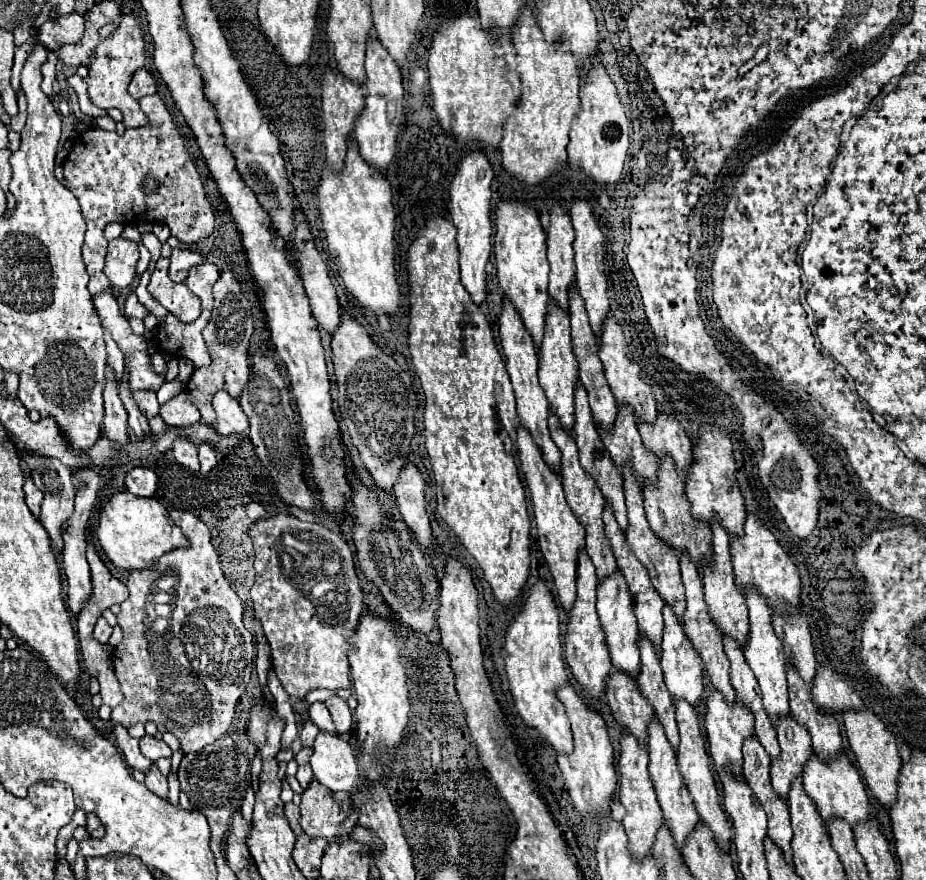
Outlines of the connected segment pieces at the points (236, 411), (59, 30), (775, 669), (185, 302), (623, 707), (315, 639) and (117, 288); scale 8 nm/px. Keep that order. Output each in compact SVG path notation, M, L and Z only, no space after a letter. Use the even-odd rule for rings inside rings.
M218 391L214 397L214 411L216 419L212 423L212 429L218 435L232 435L232 433L244 433L248 427L248 417L244 415L240 403L232 399L228 393Z
M70 13L66 17L54 17L48 19L40 29L40 41L48 45L48 49L56 51L64 45L76 45L82 39L84 33L84 17L80 13Z
M754 589L748 591L746 597L748 609L750 609L750 641L748 641L748 649L744 649L744 657L746 663L750 665L750 669L754 671L760 691L762 691L762 703L764 709L770 717L772 723L776 723L780 717L788 717L790 715L790 707L788 707L788 683L786 683L786 657L780 645L780 639L774 635L772 629L772 617L770 617L770 609L764 601L764 597L760 597Z
M158 259L148 291L180 321L194 321L200 315L200 299L184 283L170 281L168 259Z
M614 671L608 679L608 691L606 691L608 707L612 711L612 717L638 739L640 747L648 745L648 725L654 719L652 707L644 697L640 697L638 685L632 677L626 677L626 673Z
M286 513L256 521L250 527L250 537L256 553L256 581L250 589L252 609L256 613L256 619L262 623L262 631L272 647L272 665L282 687L294 699L302 699L312 689L348 689L348 653L352 649L348 637L356 631L364 605L348 545L330 529L318 523L300 521ZM302 533L308 533L312 539L302 539Z
M122 237L108 243L104 273L116 295L124 293L132 285L136 277L136 261L138 261L136 243Z

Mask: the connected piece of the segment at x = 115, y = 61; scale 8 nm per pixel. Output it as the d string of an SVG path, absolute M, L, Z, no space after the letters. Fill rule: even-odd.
M124 15L116 33L112 33L112 37L106 37L104 41L100 41L96 57L88 65L90 73L86 77L86 85L88 85L90 101L102 109L110 109L110 107L120 109L124 113L124 125L126 127L140 127L146 123L146 117L144 117L138 101L134 97L130 97L130 93L128 93L128 83L130 83L132 75L140 67L144 67L144 61L146 61L144 37L142 37L140 25L132 15Z

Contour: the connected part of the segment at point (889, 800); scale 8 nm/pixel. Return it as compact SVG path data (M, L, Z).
M862 709L860 713L844 713L844 727L846 727L846 737L848 737L848 745L852 749L852 753L856 755L856 763L858 769L862 771L868 789L872 791L872 795L880 801L880 805L890 811L890 807L896 801L896 793L898 793L898 775L900 775L900 767L902 767L902 759L900 753L896 749L896 741L894 735L888 731L888 727L868 709Z

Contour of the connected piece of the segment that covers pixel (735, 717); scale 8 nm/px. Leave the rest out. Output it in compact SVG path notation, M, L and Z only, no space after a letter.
M710 691L706 697L704 727L706 727L708 749L710 749L710 755L714 759L714 767L718 767L718 769L728 767L734 775L742 775L742 745L748 737L754 735L752 713L748 713L748 709L744 709L738 703L734 703L732 707L724 705L724 699L720 697L720 693Z

